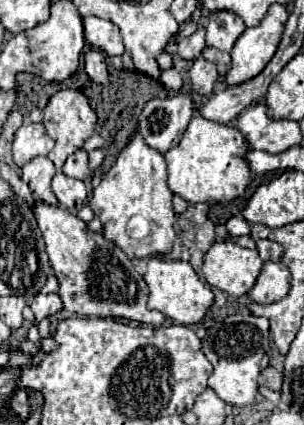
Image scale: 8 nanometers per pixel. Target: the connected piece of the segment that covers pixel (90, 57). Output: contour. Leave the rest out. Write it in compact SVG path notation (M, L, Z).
M89 49L83 57L85 61L85 73L89 75L89 81L93 83L109 83L109 71L105 55L97 49Z

